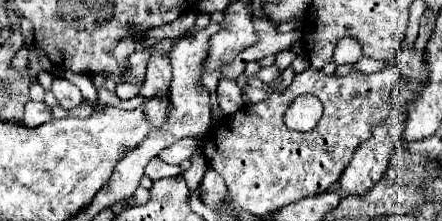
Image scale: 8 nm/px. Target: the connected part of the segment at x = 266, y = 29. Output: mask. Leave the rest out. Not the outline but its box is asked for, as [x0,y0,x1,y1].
[221,18,299,78]

